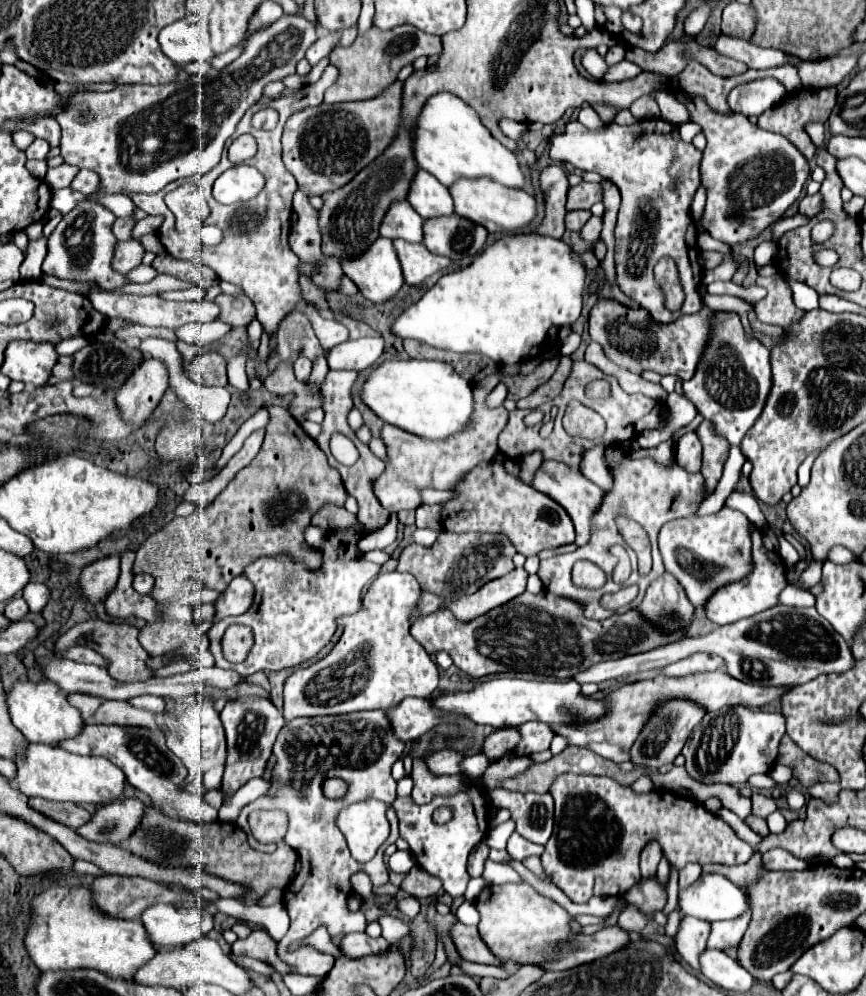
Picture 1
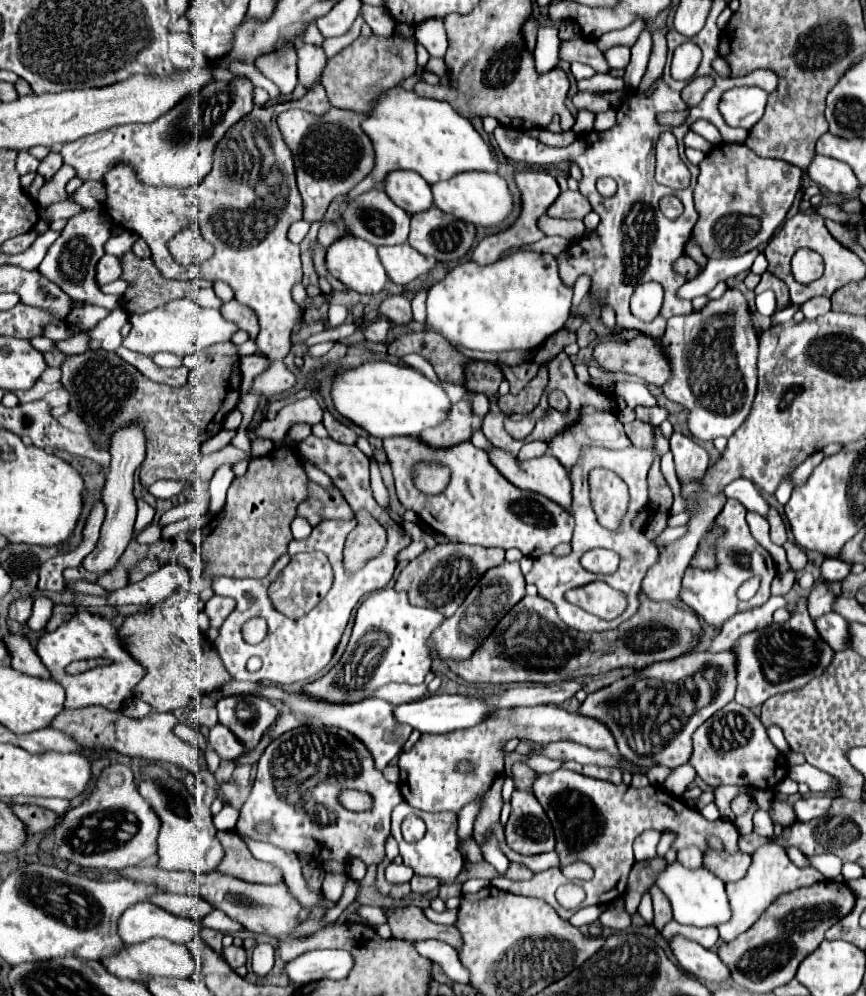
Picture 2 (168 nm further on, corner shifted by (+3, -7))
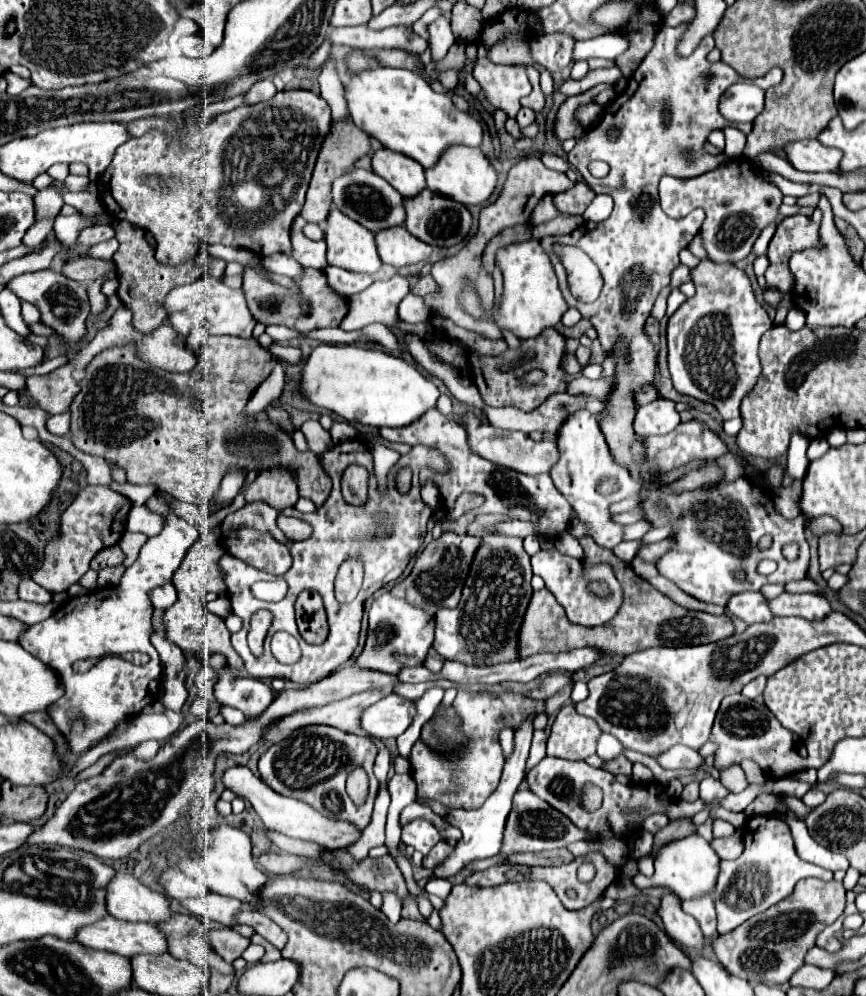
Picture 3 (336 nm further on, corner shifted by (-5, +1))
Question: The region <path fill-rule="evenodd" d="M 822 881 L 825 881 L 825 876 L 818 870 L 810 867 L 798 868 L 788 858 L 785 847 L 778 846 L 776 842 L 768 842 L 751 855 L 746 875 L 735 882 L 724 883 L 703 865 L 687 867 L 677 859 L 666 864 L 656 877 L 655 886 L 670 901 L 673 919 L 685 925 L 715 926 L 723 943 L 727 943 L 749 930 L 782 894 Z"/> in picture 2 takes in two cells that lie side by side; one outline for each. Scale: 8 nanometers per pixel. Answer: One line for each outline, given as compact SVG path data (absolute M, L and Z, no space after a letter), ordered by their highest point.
M768 842L760 846L751 855L751 863L743 878L735 882L725 883L726 895L731 908L730 920L717 926L719 937L723 943L731 942L739 937L739 934L746 932L760 918L774 901L782 896L807 886L813 886L817 882L825 881L825 876L815 868L798 868L788 858L786 848L778 846L776 842Z
M678 859L667 863L660 875L656 877L655 886L670 901L673 919L680 924L717 927L730 920L731 908L726 895L725 883L703 865L687 867L682 865Z

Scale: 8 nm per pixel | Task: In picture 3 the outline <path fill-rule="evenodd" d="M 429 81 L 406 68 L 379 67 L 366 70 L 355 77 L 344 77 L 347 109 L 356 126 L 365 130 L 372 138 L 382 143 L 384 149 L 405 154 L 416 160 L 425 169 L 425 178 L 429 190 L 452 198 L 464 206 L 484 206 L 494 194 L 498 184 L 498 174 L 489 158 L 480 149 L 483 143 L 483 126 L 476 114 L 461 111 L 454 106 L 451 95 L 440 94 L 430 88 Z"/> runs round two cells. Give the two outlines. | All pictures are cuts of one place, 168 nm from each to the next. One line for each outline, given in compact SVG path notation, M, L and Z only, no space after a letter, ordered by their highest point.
M389 66L343 78L347 109L356 126L381 142L384 149L405 154L424 169L436 166L451 147L480 149L485 132L476 114L458 110L451 95L434 91L428 83L412 70Z
M455 146L444 152L443 157L431 169L425 169L425 178L429 190L436 191L445 197L452 198L464 206L484 206L494 194L498 184L495 164L483 154L482 149L467 146Z

